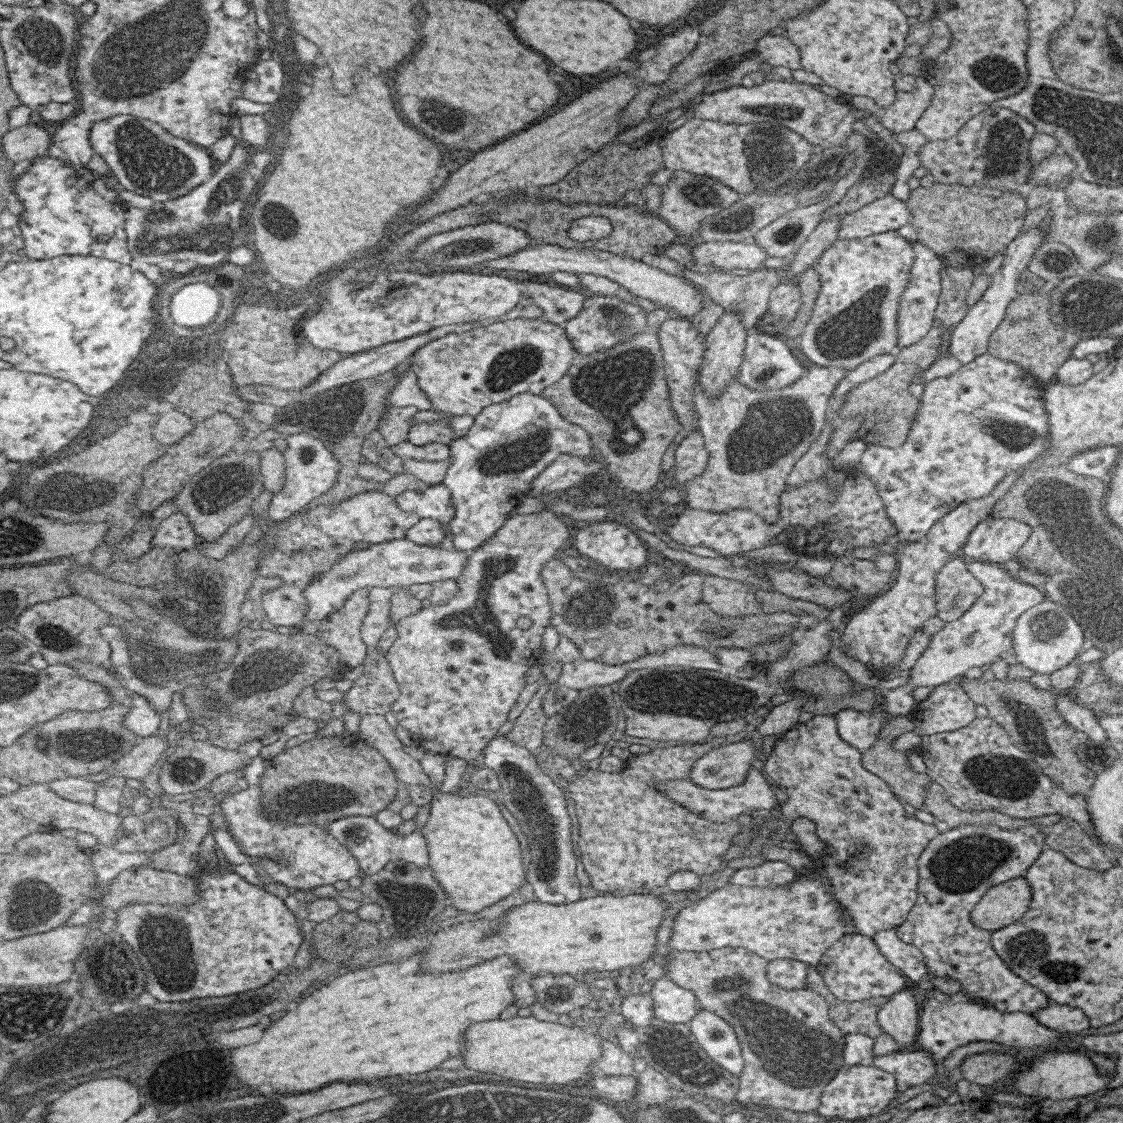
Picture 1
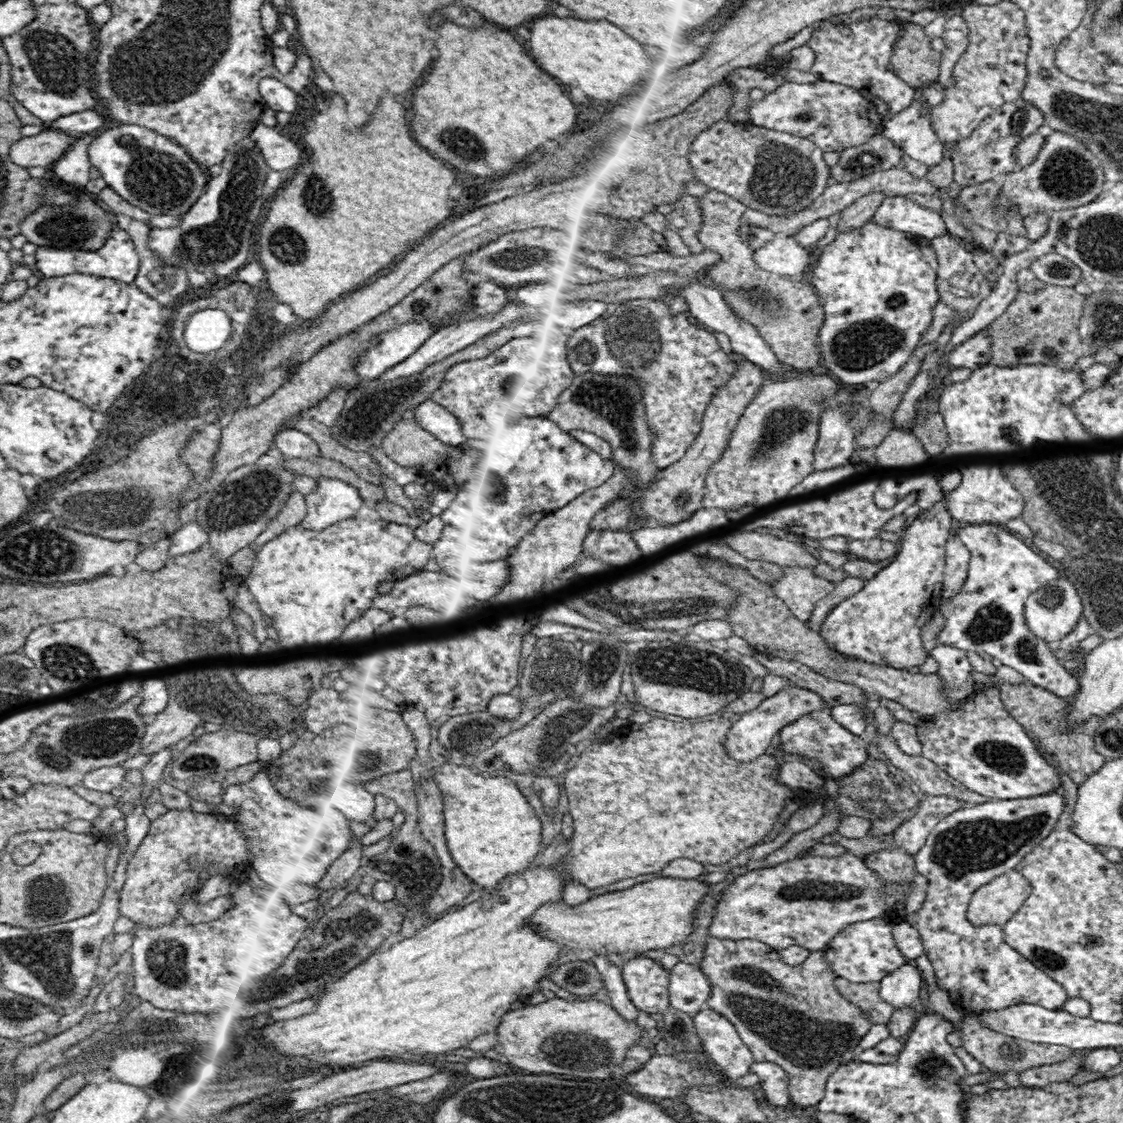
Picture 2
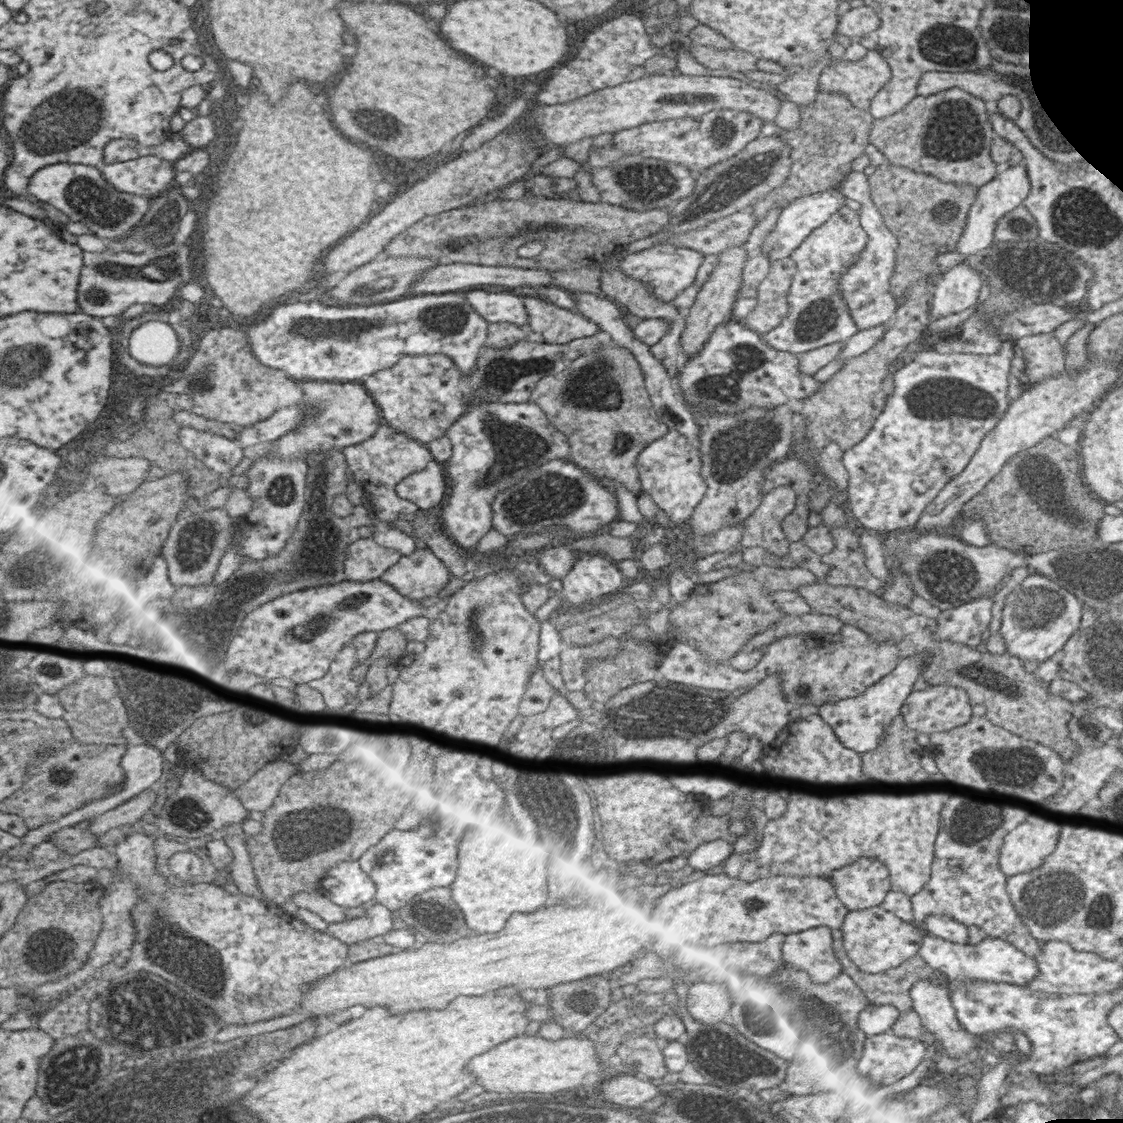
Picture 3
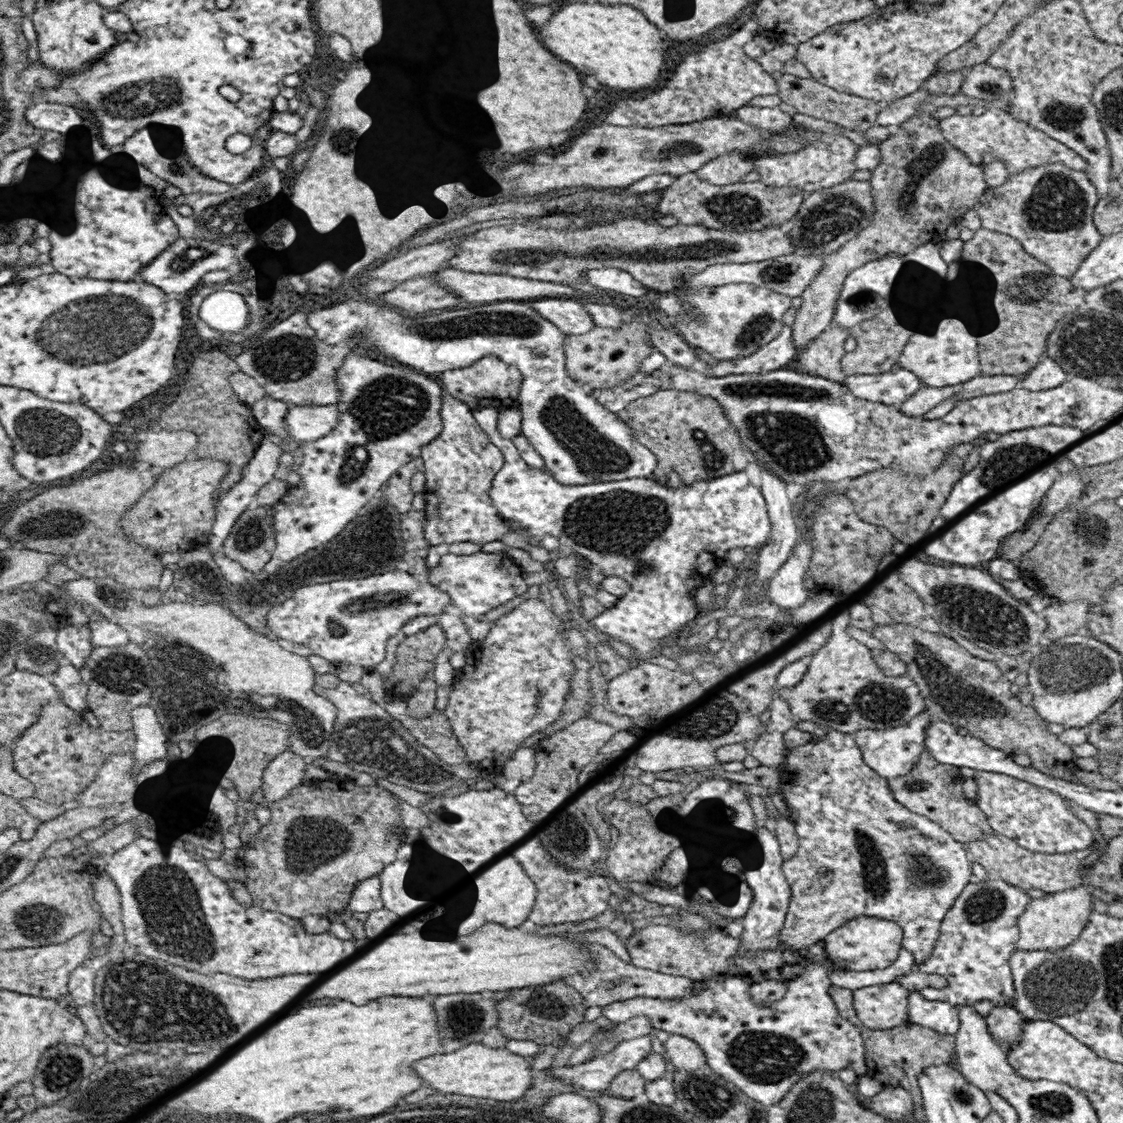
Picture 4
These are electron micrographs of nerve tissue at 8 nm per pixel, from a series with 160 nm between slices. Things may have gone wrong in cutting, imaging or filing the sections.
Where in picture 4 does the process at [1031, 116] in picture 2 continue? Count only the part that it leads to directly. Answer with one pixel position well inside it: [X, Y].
[1049, 208]

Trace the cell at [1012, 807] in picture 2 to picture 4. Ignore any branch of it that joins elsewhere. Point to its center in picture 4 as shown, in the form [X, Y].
[973, 950]

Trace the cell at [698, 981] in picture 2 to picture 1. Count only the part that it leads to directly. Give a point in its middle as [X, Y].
[671, 1003]

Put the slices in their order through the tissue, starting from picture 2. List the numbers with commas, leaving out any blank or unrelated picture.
2, 1, 3, 4

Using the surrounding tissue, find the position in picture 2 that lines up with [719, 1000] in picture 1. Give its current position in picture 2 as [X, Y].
[721, 989]

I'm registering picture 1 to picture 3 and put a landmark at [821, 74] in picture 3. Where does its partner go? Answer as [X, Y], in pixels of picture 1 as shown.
[871, 90]

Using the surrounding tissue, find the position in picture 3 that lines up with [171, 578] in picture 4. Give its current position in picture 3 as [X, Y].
[126, 619]

